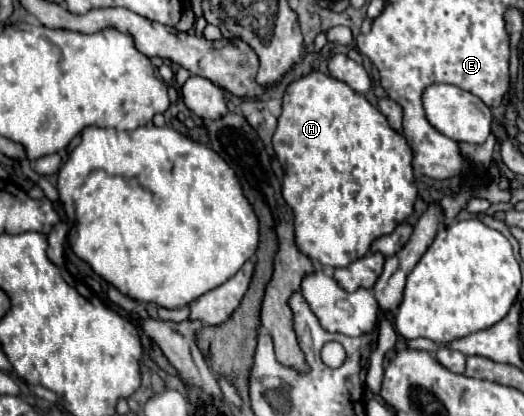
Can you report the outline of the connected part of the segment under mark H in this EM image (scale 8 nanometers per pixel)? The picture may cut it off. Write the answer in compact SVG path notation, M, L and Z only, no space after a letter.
M311 70L287 86L273 148L285 167L283 198L295 214L297 248L323 266L339 268L365 256L375 238L391 234L413 214L417 186L405 134L393 130L383 112L369 104L365 96L329 74Z

